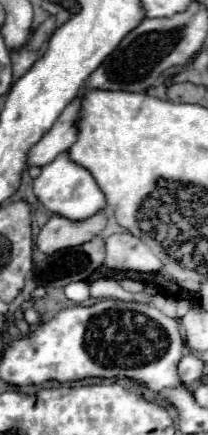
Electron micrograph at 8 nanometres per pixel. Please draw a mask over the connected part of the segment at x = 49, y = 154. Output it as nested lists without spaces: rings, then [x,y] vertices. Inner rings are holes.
[[[79,97],[67,105],[67,109],[59,115],[53,127],[37,141],[27,153],[27,167],[37,165],[43,167],[51,163],[59,153],[67,151],[69,145],[77,139],[77,117],[79,117]]]

